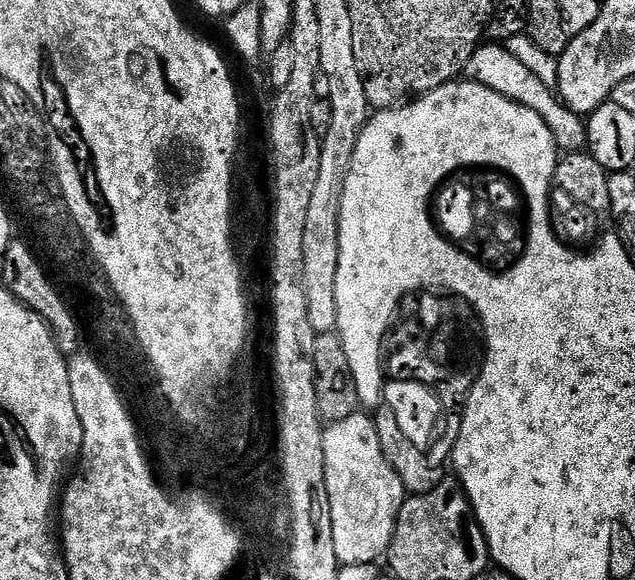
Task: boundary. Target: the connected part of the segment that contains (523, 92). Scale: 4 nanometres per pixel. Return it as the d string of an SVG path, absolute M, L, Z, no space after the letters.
M497 43L482 44L473 53L471 62L472 76L487 88L494 89L496 93L501 93L504 97L509 97L513 101L521 102L526 110L532 111L540 117L542 122L548 125L550 134L555 138L556 144L558 141L565 148L563 150L584 150L587 145L586 122L580 116L566 111L562 102L555 96L554 90L550 86L549 90L515 54L508 53L505 49L508 48Z

